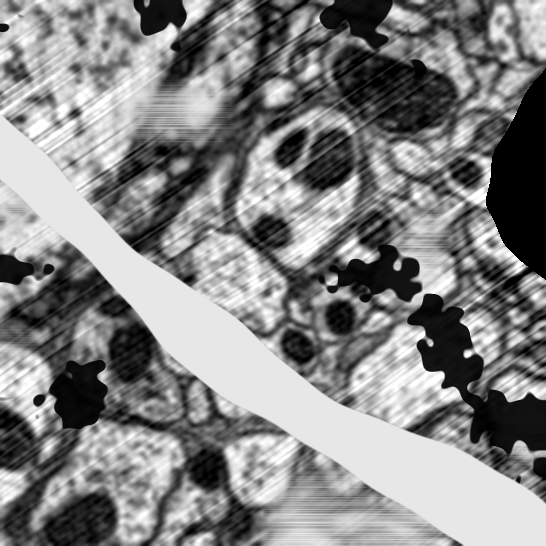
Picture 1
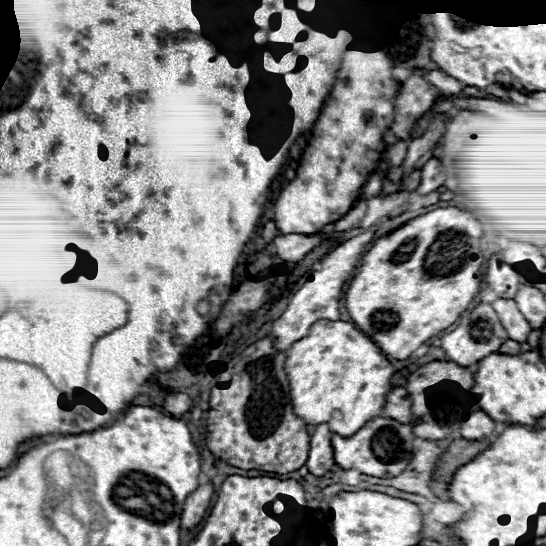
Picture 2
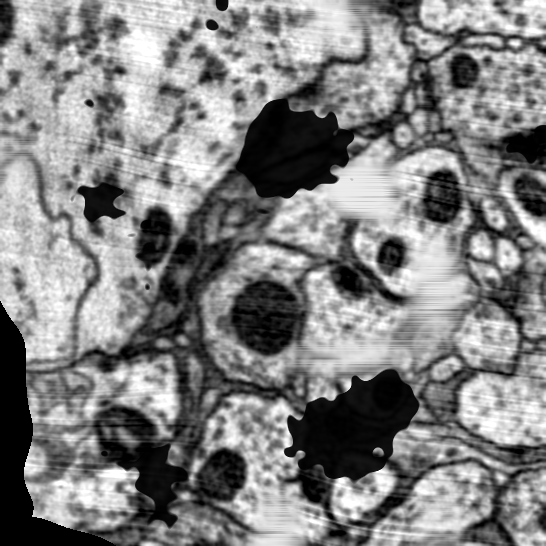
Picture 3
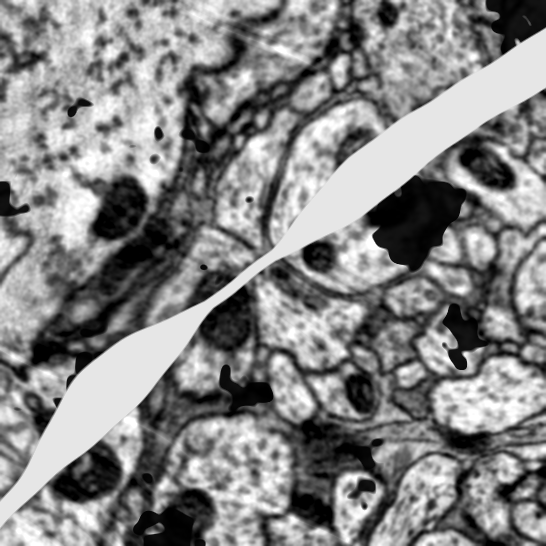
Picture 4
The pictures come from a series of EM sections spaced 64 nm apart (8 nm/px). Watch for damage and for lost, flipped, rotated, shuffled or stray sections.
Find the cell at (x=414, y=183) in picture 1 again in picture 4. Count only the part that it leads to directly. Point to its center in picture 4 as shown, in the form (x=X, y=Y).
(x=481, y=250)

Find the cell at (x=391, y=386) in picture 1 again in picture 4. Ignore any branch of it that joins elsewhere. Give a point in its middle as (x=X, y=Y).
(x=506, y=394)

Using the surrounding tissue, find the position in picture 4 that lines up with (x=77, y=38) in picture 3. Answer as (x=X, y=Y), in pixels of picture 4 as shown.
(x=17, y=39)

